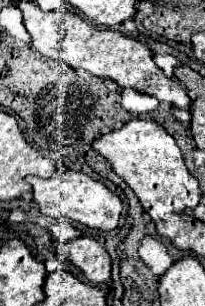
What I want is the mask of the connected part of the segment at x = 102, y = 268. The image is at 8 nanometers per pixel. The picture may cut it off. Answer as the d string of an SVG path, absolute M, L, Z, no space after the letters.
M91 237L67 241L59 247L59 255L79 267L93 283L107 283L111 279L111 259L103 245Z

